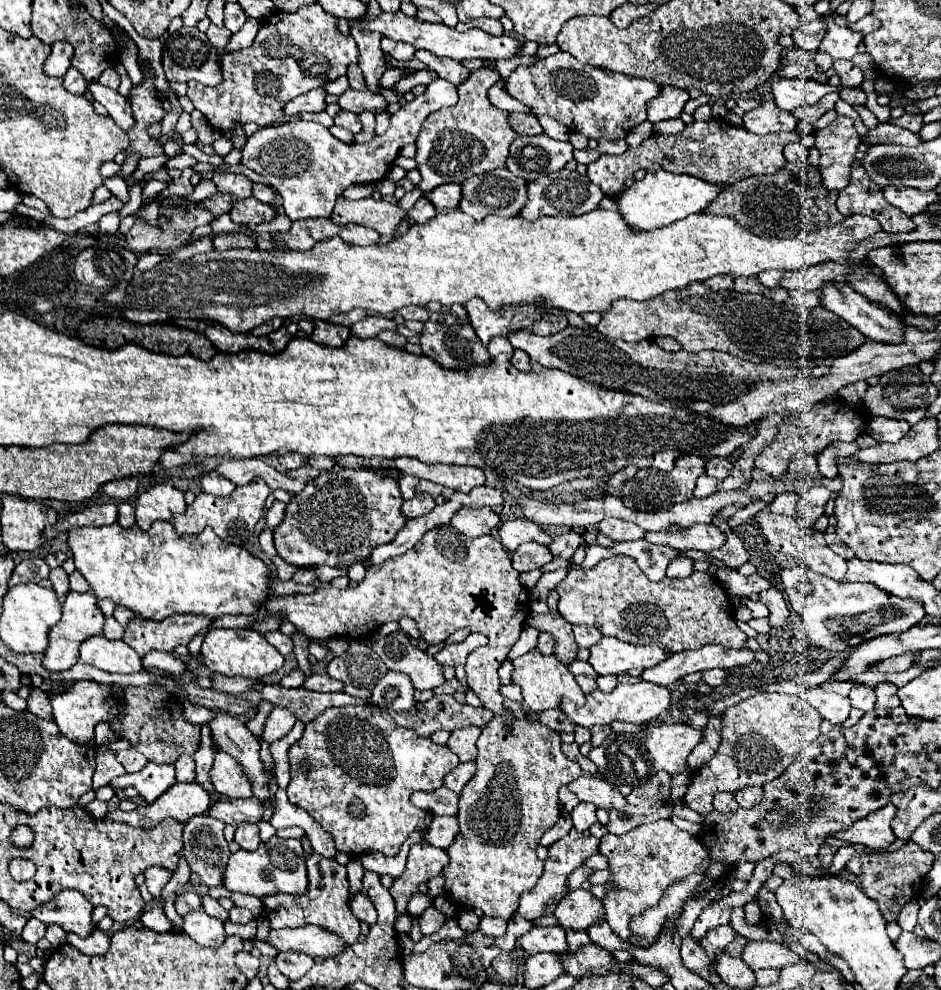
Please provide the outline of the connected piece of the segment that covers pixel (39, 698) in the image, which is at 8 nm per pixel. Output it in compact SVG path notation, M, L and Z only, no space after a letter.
M31 686L31 694L27 698L27 706L39 718L51 718L51 704L47 702L47 694L41 688Z

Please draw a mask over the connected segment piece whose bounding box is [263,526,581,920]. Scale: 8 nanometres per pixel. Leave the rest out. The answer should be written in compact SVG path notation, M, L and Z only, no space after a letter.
M435 526L435 528L429 530L411 550L407 550L405 554L393 558L393 562L383 562L379 568L375 568L375 566L367 568L365 578L359 582L357 588L337 590L337 588L329 586L329 588L319 588L315 594L291 594L291 596L283 596L283 598L273 596L273 598L269 598L267 604L263 604L265 610L283 612L283 614L289 618L289 622L291 622L301 634L305 634L305 636L309 636L309 638L349 638L349 640L365 640L375 628L379 628L379 626L385 624L385 622L391 622L391 620L399 620L401 616L413 618L413 620L419 624L419 632L421 632L421 624L423 624L423 638L425 638L427 644L441 644L445 638L449 638L453 632L457 632L457 630L461 630L461 628L467 628L467 630L471 630L471 632L481 632L481 634L485 634L485 636L489 638L487 646L483 646L483 648L479 648L479 650L474 650L468 656L464 666L469 688L477 694L477 698L481 700L481 704L483 704L487 710L493 712L493 718L491 718L491 722L481 730L481 736L479 736L479 740L477 740L477 758L475 758L477 772L475 772L475 776L465 784L465 788L463 788L463 792L461 792L461 796L459 796L459 814L457 814L457 820L459 820L461 830L459 830L459 834L457 834L457 838L455 838L455 844L447 848L449 866L443 870L443 876L445 876L445 892L447 892L447 896L449 896L451 900L455 900L457 904L467 906L467 908L479 908L479 910L485 912L485 916L501 916L503 920L509 920L509 918L517 912L519 896L521 896L523 892L531 890L531 886L535 886L535 882L537 882L539 876L543 874L543 862L537 858L535 848L537 848L537 844L539 844L543 832L549 830L549 828L559 820L559 816L561 816L561 812L559 812L559 800L557 800L559 788L565 786L565 784L569 784L569 782L573 782L575 778L581 776L581 768L579 768L575 762L567 760L567 758L561 754L561 738L559 738L559 734L557 734L557 732L551 732L547 726L543 726L543 724L539 724L539 722L531 722L529 712L527 712L519 702L509 700L509 698L505 698L505 696L499 692L501 682L499 682L499 676L497 676L497 668L499 668L501 662L507 658L511 646L519 640L521 624L525 622L525 618L527 618L527 614L529 614L527 602L529 602L529 592L521 586L521 582L519 582L519 572L513 570L513 566L511 566L511 556L503 550L503 546L501 546L499 540L495 540L493 536L463 538L463 534L459 534L453 526Z

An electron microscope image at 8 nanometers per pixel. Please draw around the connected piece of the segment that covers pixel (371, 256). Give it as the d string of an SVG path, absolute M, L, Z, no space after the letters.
M603 208L583 216L539 216L533 222L527 222L521 216L501 218L495 214L477 222L461 210L453 210L447 214L437 214L425 224L411 224L407 234L379 246L355 246L335 236L317 242L313 250L305 252L227 250L197 254L183 262L167 260L167 252L159 250L163 260L155 268L143 272L139 278L133 278L127 288L111 290L105 300L109 306L121 310L127 320L139 324L155 324L169 318L207 318L227 326L231 332L241 334L251 332L261 322L269 322L277 316L291 318L303 314L307 318L325 320L333 314L349 312L353 308L387 314L411 304L465 304L473 296L483 298L491 310L499 310L507 304L519 306L533 302L537 296L543 296L549 306L581 314L591 310L609 310L611 302L619 298L649 300L667 290L689 286L691 282L705 282L717 274L731 274L733 278L739 278L757 276L763 270L801 270L827 260L843 264L843 254L847 248L853 248L855 242L861 242L879 230L881 226L875 218L859 214L847 216L835 226L819 226L819 230L801 232L791 238L765 238L741 228L739 222L733 222L731 216L715 216L705 212L691 214L679 222L643 232L631 230L619 212L609 212Z

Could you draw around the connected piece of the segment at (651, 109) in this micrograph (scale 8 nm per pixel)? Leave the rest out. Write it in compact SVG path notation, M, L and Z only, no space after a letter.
M663 86L661 94L655 100L651 100L649 106L647 106L647 120L651 124L655 124L655 122L661 122L661 120L679 118L687 100L689 100L687 90Z

